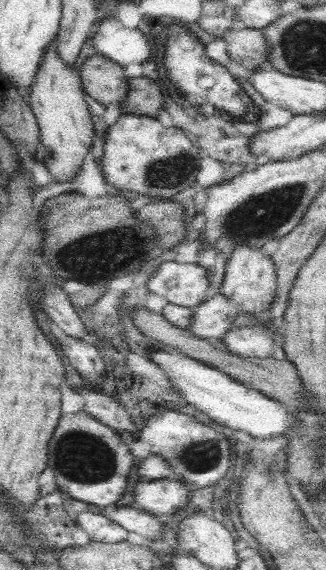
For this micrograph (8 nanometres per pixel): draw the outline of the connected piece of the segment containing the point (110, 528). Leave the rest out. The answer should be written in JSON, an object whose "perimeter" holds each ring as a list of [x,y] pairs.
{"perimeter":[[[94,509],[78,512],[73,521],[87,533],[91,541],[105,544],[125,541],[127,531]]]}

